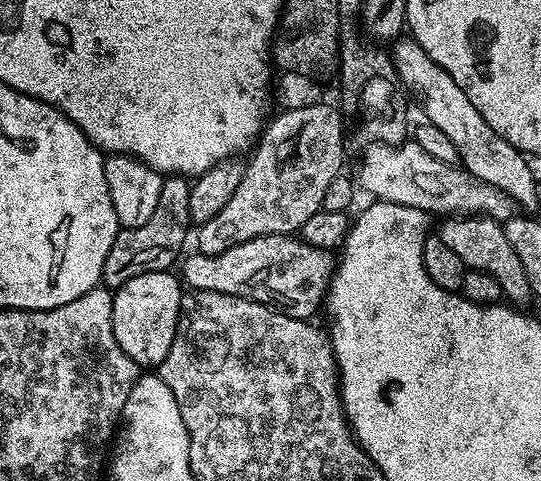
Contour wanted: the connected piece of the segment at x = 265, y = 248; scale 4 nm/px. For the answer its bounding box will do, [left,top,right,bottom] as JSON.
[181,234,337,320]

